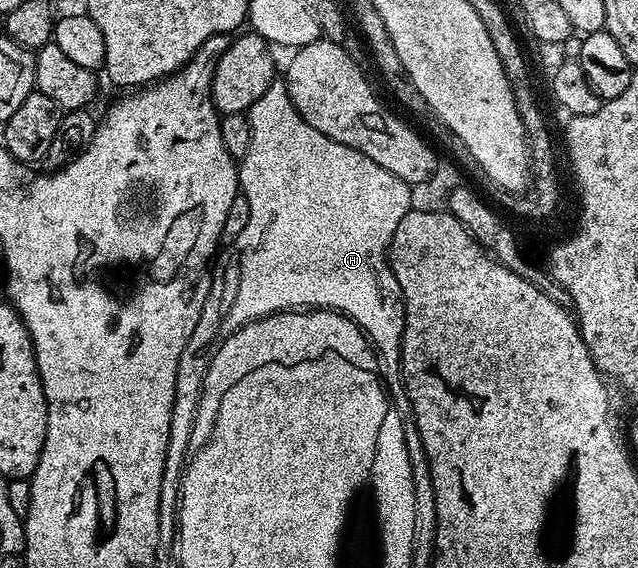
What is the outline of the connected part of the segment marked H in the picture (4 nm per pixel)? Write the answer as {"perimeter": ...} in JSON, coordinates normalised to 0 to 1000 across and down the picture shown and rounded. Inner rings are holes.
{"perimeter":[[[445,148],[422,151],[418,162],[400,176],[387,206],[397,245],[393,261],[387,261],[387,275],[375,280],[371,319],[376,340],[384,342],[392,361],[392,380],[387,401],[362,433],[365,449],[332,470],[328,519],[321,523],[312,570],[306,570],[299,599],[293,599],[293,613],[287,613],[287,627],[281,627],[265,787],[259,796],[259,836],[252,847],[252,879],[259,891],[265,891],[265,884],[279,889],[281,850],[296,775],[321,775],[340,762],[353,694],[365,681],[365,673],[353,673],[353,687],[346,687],[346,676],[320,676],[328,673],[320,664],[332,637],[334,614],[342,606],[339,618],[368,627],[365,634],[378,630],[387,637],[406,637],[409,648],[415,641],[411,618],[434,607],[434,588],[428,588],[428,581],[415,581],[415,574],[428,567],[425,553],[480,542],[525,546],[530,553],[541,553],[572,586],[602,639],[622,641],[629,634],[635,530],[607,449],[619,401],[625,401],[625,387],[632,387],[649,361],[643,322],[607,303],[607,296],[594,296],[594,289],[569,275],[569,268],[556,268],[556,261],[544,261],[544,254],[531,254],[519,246],[519,239],[506,239],[506,232],[487,225],[487,218],[469,204]]]}

